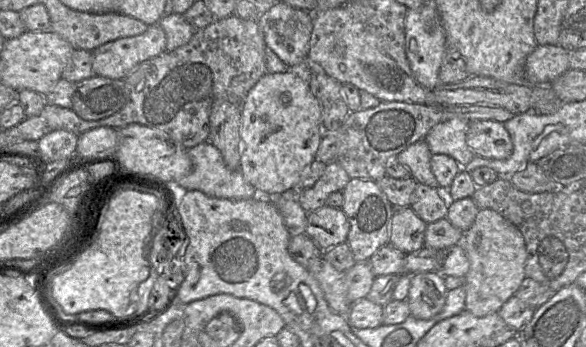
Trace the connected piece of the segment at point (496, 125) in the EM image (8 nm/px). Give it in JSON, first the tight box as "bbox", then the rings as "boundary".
{"bbox":[466,120,513,159],"boundary":[[[469,120],[466,144],[476,156],[506,159],[513,151],[504,123],[496,120]]]}

